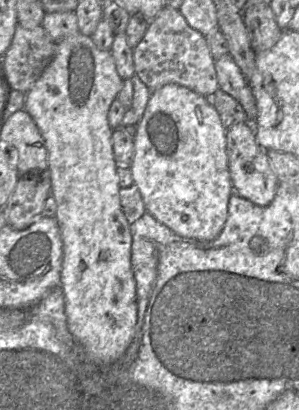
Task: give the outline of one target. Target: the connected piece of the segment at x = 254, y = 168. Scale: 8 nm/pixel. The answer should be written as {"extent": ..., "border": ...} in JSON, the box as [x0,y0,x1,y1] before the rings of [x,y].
{"extent":[226,123,279,205],"border":[[[237,123],[227,128],[226,152],[233,191],[255,205],[269,205],[276,195],[279,181],[266,151],[257,142],[254,130],[245,123]]]}

